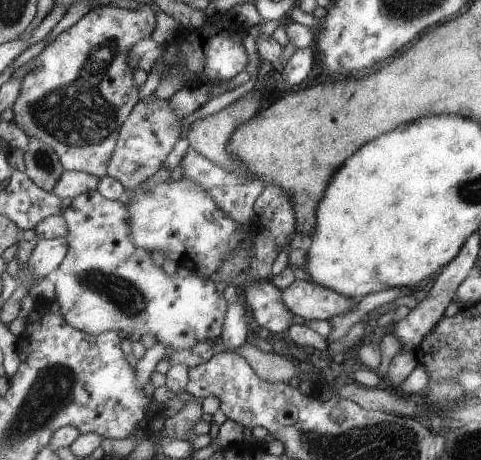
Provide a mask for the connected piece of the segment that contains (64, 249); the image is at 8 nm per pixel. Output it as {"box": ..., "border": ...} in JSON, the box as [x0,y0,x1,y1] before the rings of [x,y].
{"box":[28,236,69,277],"border":[[[66,236],[50,240],[38,240],[36,247],[32,249],[30,259],[28,259],[28,267],[36,275],[51,277],[65,260],[68,251],[69,242]]]}

